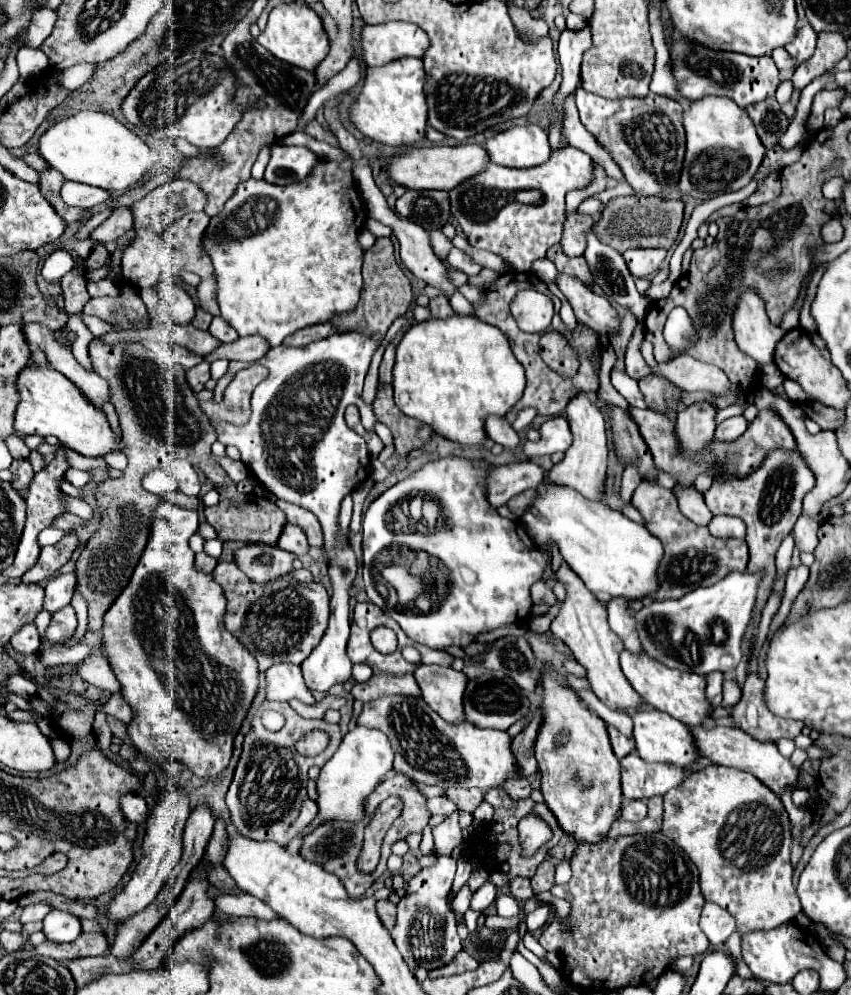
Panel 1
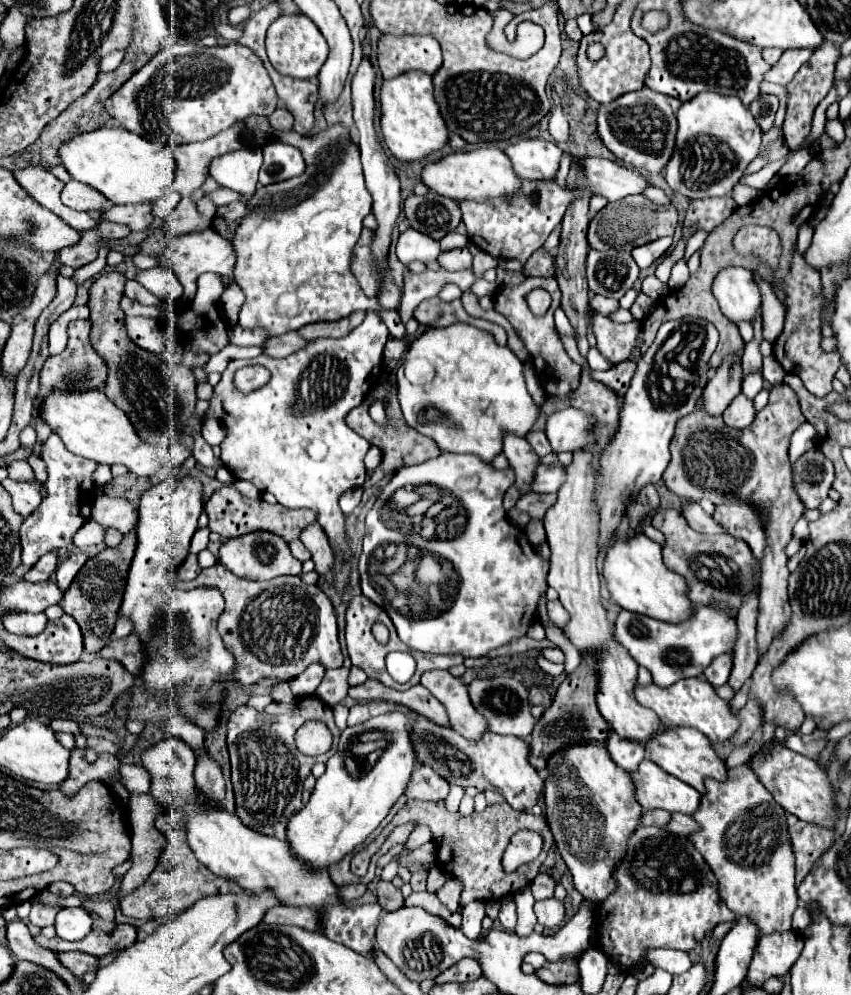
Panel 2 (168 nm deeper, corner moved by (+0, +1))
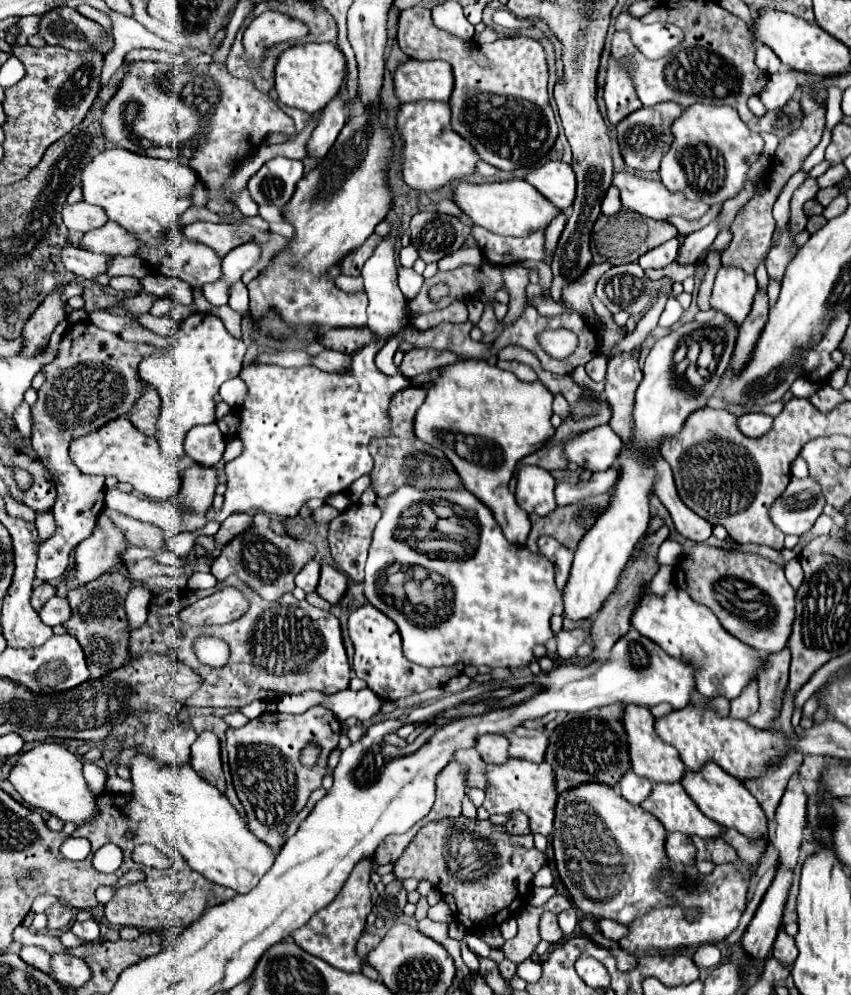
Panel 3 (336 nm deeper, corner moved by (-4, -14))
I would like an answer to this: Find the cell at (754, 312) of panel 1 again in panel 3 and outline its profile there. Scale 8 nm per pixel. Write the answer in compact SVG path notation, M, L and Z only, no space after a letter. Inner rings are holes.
M721 266L711 294L711 308L721 310L731 320L741 324L753 304L757 292L757 280L753 274L743 272L737 266Z

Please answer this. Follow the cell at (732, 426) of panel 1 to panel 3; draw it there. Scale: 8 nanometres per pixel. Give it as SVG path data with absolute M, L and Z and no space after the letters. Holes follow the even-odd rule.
M745 414L739 418L739 428L745 436L751 438L759 438L763 434L767 434L773 426L773 418L767 414Z

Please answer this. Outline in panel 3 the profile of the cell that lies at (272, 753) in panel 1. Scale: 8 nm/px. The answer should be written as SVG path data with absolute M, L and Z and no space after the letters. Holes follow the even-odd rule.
M311 706L299 716L265 712L241 728L227 730L233 786L247 812L247 826L259 840L271 846L273 852L283 844L283 832L289 822L307 804L311 792L321 786L327 774L327 758L337 748L339 736L341 722L327 706ZM307 744L319 746L319 760L313 768L301 764L301 750Z

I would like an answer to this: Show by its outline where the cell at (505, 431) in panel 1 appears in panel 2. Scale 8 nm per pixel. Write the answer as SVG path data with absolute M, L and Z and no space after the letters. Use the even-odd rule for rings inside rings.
M505 433L503 435L503 453L509 461L509 465L515 469L517 481L515 485L509 487L507 497L503 501L505 509L513 509L515 501L529 491L529 483L535 475L535 467L539 465L539 457L535 457L529 441L525 437L519 437L515 433Z

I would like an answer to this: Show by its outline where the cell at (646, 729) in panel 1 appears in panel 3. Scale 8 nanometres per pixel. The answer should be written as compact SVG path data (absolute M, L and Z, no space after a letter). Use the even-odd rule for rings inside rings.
M705 764L701 772L687 772L681 780L683 788L687 790L687 794L693 798L693 802L715 822L719 822L725 828L735 828L737 832L741 832L743 836L747 836L749 840L767 840L769 830L767 830L767 818L763 808L759 806L759 802L755 800L755 796L751 796L751 792L745 788L743 782L739 782L737 778L729 776L727 772L723 772L717 764Z

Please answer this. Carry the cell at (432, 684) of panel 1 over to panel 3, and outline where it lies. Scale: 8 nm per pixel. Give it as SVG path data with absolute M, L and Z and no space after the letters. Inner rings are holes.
M487 734L477 740L477 752L487 764L505 764L509 760L509 744L501 734Z

